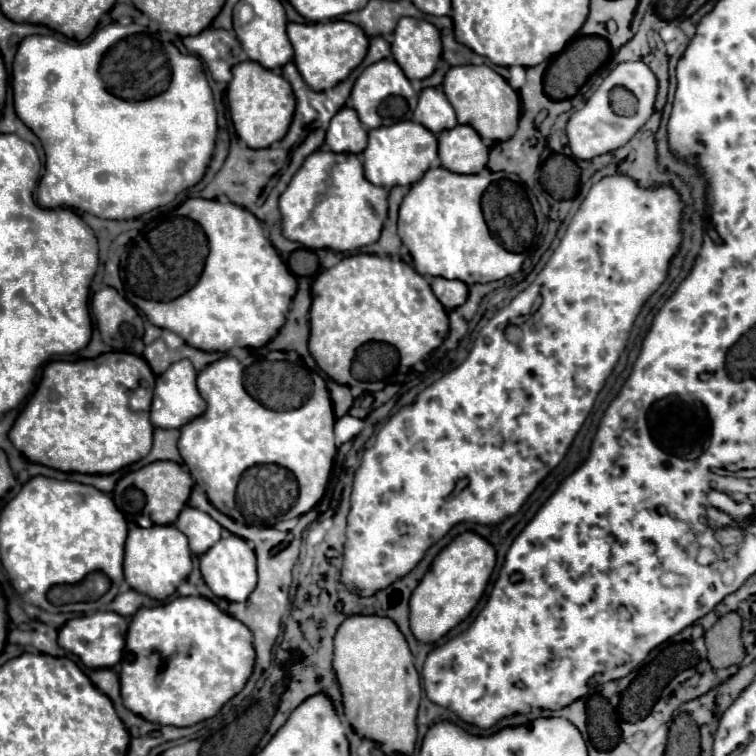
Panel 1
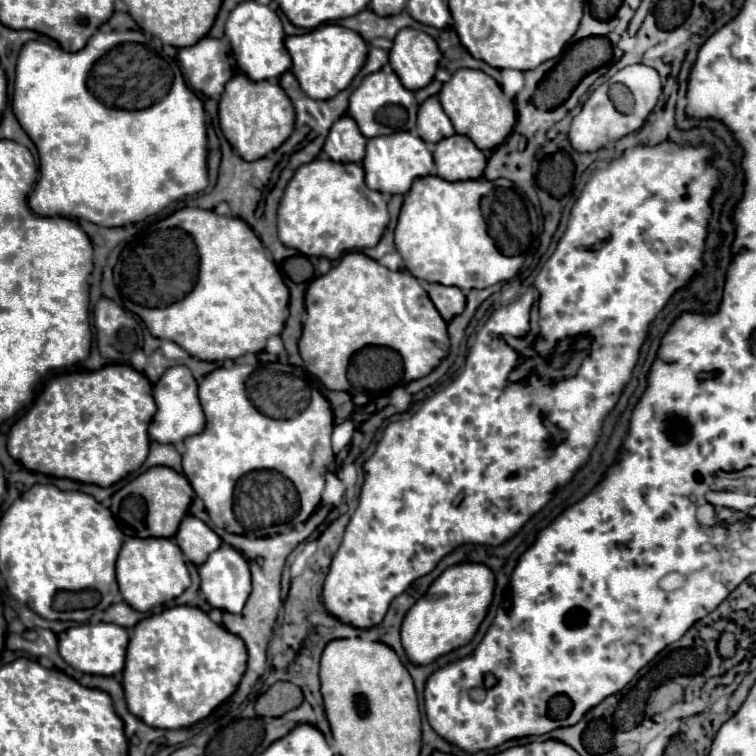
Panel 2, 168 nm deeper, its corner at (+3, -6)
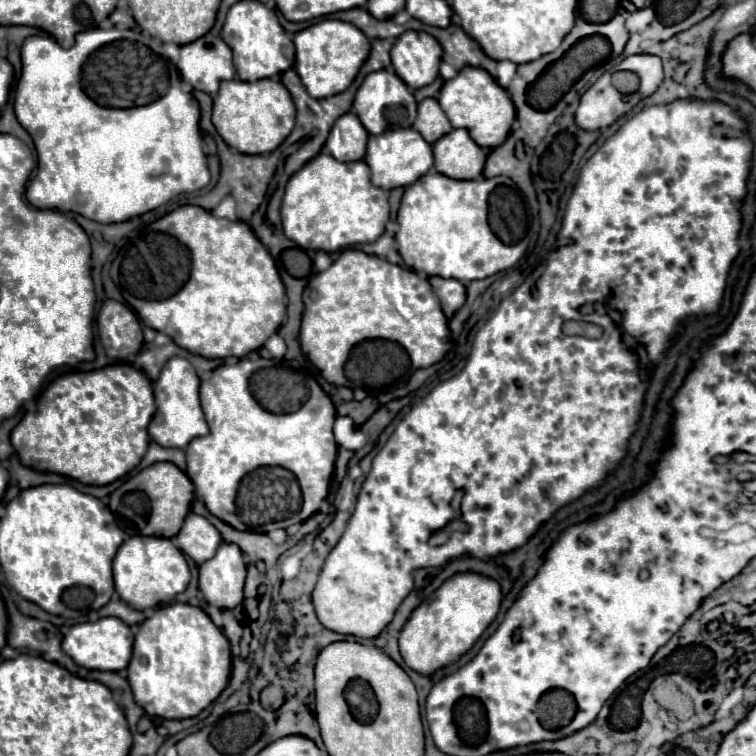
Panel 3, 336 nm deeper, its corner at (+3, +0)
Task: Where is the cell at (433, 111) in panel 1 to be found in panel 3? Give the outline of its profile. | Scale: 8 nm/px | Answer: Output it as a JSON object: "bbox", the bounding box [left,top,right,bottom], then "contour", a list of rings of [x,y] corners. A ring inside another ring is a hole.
{"bbox":[413,98,453,144],"contour":[[[425,98],[419,104],[419,112],[413,122],[413,128],[419,130],[419,134],[423,134],[423,138],[429,144],[437,142],[443,134],[449,134],[453,130],[451,122],[447,120],[445,112],[441,110],[441,106],[435,98]]]}

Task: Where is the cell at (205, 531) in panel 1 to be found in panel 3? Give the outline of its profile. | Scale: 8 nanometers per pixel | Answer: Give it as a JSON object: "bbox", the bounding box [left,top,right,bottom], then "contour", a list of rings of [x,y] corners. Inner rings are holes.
{"bbox":[173,512,221,564],"contour":[[[191,512],[185,518],[183,530],[173,540],[183,554],[193,558],[197,564],[203,564],[215,556],[221,544],[221,534],[215,530],[211,522],[207,522],[207,518]]]}

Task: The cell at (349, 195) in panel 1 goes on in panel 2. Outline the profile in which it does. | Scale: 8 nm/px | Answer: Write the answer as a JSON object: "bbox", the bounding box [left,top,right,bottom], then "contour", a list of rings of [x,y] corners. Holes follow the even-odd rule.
{"bbox":[277,158,389,260],"contour":[[[315,158],[297,168],[289,180],[277,210],[279,240],[305,256],[339,260],[351,250],[371,248],[379,242],[389,224],[387,202],[381,192],[367,188],[359,162],[341,164],[329,158]]]}

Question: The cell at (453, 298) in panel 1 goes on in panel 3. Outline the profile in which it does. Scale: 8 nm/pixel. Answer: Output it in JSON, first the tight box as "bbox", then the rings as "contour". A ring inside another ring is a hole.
{"bbox":[429,276,465,318],"contour":[[[431,276],[429,282],[441,302],[445,316],[451,318],[465,304],[465,286],[459,280],[445,280],[439,276]]]}

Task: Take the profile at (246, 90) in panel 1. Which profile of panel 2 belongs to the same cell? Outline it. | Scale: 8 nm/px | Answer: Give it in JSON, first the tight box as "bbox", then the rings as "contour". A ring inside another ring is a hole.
{"bbox":[219,72,295,160],"contour":[[[243,72],[235,74],[227,84],[219,102],[219,124],[229,144],[243,160],[259,160],[267,152],[277,150],[293,132],[295,110],[279,84],[269,80],[253,82]]]}

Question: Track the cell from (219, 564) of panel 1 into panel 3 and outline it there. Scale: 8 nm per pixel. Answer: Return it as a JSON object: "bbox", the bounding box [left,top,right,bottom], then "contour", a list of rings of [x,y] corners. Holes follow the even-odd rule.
{"bbox":[199,542,247,610],"contour":[[[223,542],[215,558],[199,566],[199,590],[211,606],[221,610],[235,608],[243,600],[245,572],[247,568],[239,546]]]}

